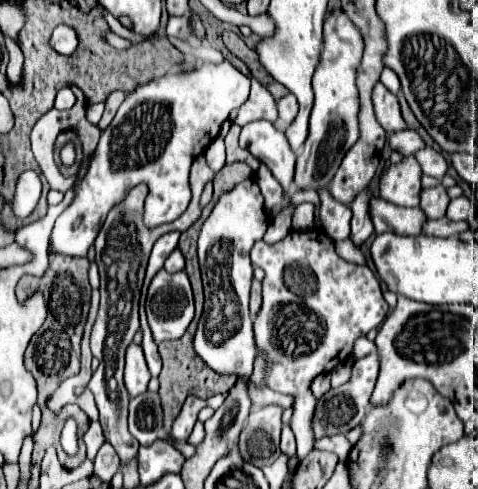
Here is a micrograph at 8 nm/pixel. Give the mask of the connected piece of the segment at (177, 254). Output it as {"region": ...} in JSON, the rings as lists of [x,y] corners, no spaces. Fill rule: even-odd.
{"region":[[[178,248],[168,256],[164,268],[166,268],[166,272],[180,272],[180,270],[184,270],[184,256],[182,256],[182,252]]]}

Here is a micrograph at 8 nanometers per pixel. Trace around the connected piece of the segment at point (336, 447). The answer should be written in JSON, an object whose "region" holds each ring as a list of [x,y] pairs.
{"region":[[[328,436],[328,438],[326,438],[326,450],[338,454],[340,460],[346,458],[346,462],[348,462],[348,456],[350,456],[352,444],[348,442],[346,436]]]}

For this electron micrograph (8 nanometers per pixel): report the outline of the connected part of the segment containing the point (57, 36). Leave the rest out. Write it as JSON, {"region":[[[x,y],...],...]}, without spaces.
{"region":[[[66,24],[56,26],[52,38],[50,38],[50,46],[59,54],[71,55],[78,46],[78,36],[74,28],[68,28]]]}

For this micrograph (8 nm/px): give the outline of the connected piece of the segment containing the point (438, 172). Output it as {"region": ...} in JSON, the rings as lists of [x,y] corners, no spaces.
{"region":[[[424,148],[422,152],[418,152],[416,160],[418,160],[418,164],[420,164],[420,168],[422,168],[424,174],[434,176],[438,180],[442,180],[446,176],[446,172],[448,172],[446,158],[440,152],[432,150],[432,148]]]}

